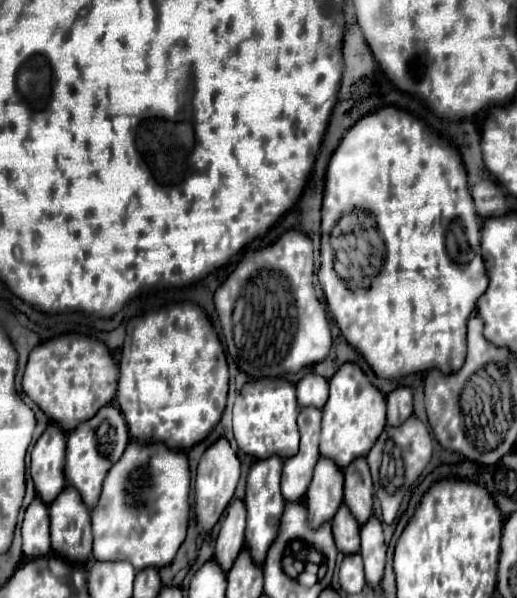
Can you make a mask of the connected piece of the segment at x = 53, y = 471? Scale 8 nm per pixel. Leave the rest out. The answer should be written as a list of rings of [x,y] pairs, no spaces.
[[[50,423],[30,453],[30,475],[36,485],[36,493],[44,503],[52,503],[60,493],[60,487],[66,483],[64,459],[66,435],[58,423]]]

